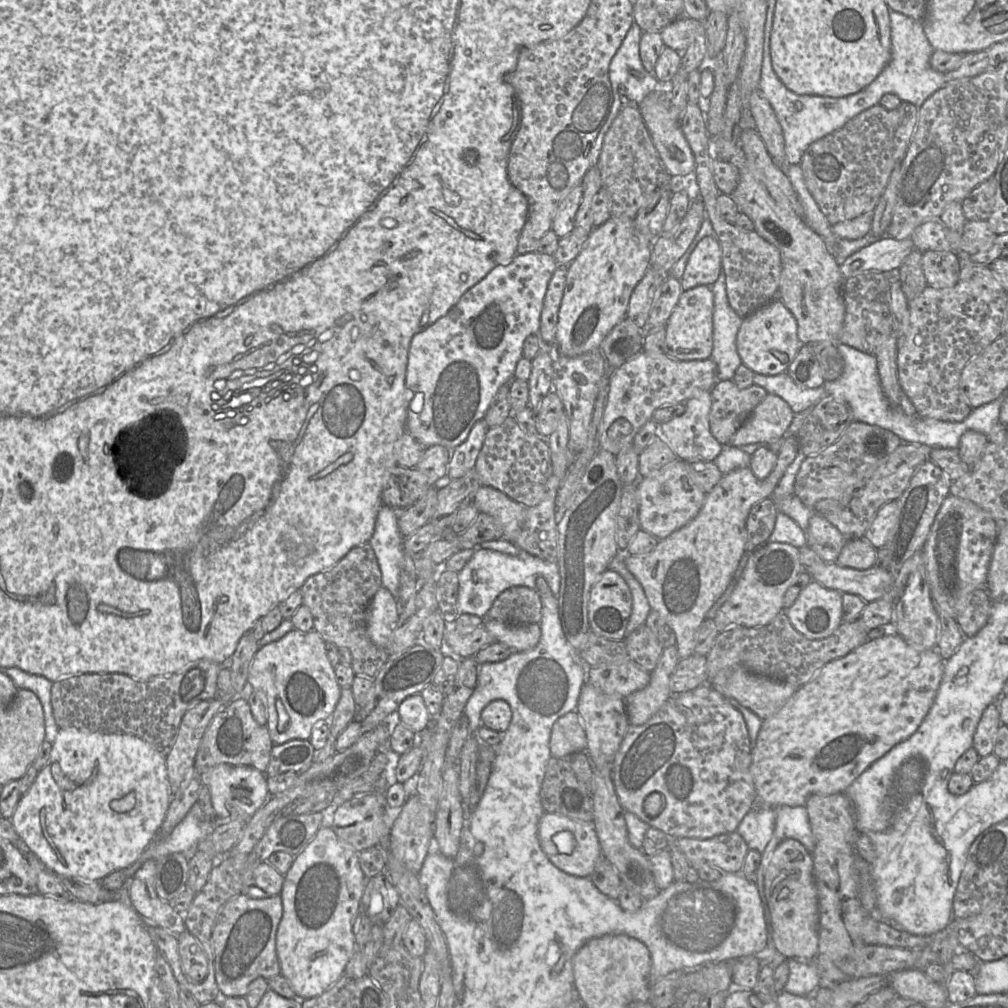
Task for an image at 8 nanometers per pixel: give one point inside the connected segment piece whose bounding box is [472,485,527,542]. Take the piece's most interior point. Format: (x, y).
(487, 499)

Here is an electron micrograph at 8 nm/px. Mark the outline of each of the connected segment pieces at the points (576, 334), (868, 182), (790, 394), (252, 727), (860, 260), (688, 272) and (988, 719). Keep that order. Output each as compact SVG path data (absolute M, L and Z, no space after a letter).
M611 217L592 230L579 255L567 267L555 336L555 350L560 355L575 357L599 349L613 327L627 317L630 296L648 268L651 267L654 240L641 234L634 219L630 217Z
M902 101L893 110L877 104L849 120L841 129L813 142L806 149L800 162L805 183L831 225L874 210L893 169L905 157L917 118L918 107L909 102Z
M787 372L774 376L754 373L753 384L764 388L768 394L783 399L794 414L813 409L821 399L827 396L823 387L808 389L797 386Z
M235 697L218 712L206 729L195 757L195 770L201 776L206 776L219 764L249 766L262 773L266 773L269 765L271 750L274 746L266 725L260 725L254 719L249 703L242 697Z
M889 235L862 247L840 263L844 279L866 271L896 273L903 260L915 250L910 237L895 239Z
M705 236L699 241L688 259L681 278L683 291L699 285L711 287L721 272L721 245L716 236Z
M995 701L984 709L974 733L972 748L980 757L993 754L996 734L1000 726L998 701Z

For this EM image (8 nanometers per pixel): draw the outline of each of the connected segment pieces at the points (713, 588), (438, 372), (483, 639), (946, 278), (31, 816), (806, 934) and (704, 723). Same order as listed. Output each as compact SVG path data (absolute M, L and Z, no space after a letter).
M785 436L776 465L767 478L757 479L749 467L722 475L714 488L706 493L700 511L688 524L660 540L648 554L625 553L625 565L642 585L651 610L659 612L674 631L680 659L695 653L698 628L733 579L745 552L746 521L751 508L773 495L797 454L796 436Z
M517 254L510 263L493 268L443 317L412 338L405 378L407 432L420 445L424 448L442 445L453 450L466 440L475 423L483 419L499 388L514 378L516 364L523 357L525 339L539 332L547 286L557 267L553 255Z
M483 625L467 634L460 634L456 629L445 629L444 640L450 650L460 658L474 657L479 650L496 642Z
M927 250L922 253L922 269L931 287L952 287L959 279L960 257L952 251Z
M62 728L52 743L47 765L38 772L28 792L21 796L11 822L28 848L49 870L58 875L70 876L86 881L100 881L110 873L131 866L157 837L171 802L170 783L166 758L152 745L132 734L106 734L84 732L75 728Z
M785 839L774 850L764 875L764 893L777 952L786 959L813 961L818 953L818 897L812 855L798 840Z
M706 683L685 693L672 694L660 710L646 723L639 726L629 725L614 759L612 778L623 809L633 813L650 827L661 830L670 838L708 839L720 834L735 832L745 815L757 803L757 793L751 774L751 761L752 743L743 715L731 705L721 692Z

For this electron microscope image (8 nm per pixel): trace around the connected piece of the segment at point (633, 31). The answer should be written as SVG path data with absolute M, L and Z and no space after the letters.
M633 22L609 65L609 79L612 91L613 94L615 94L615 90L617 91L620 97L619 103L622 103L622 107L628 103L640 104L650 92L664 85L659 83L654 72L647 72L641 63L639 44L642 33L641 28Z

